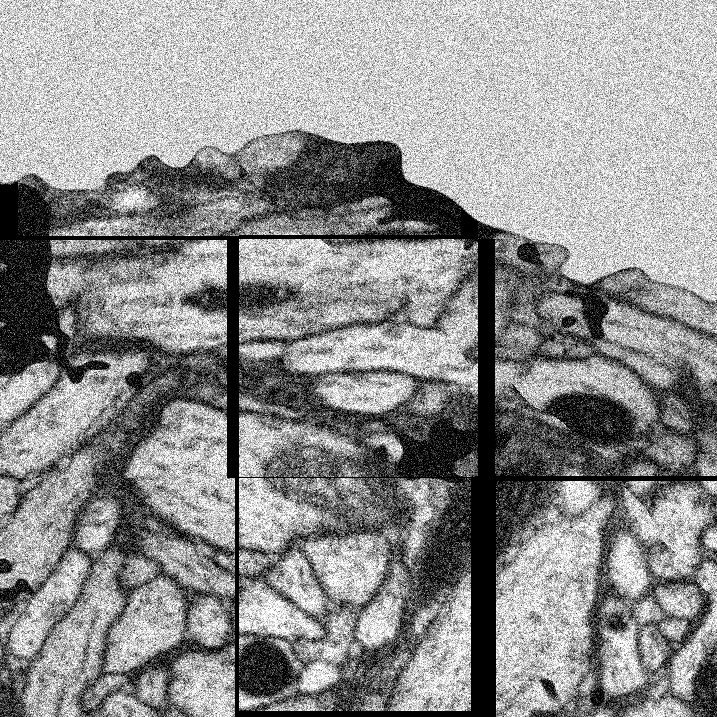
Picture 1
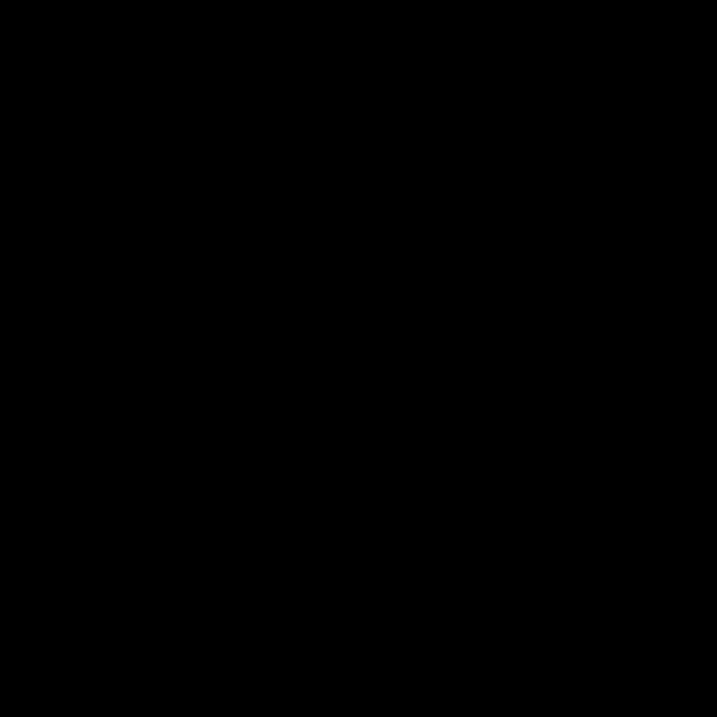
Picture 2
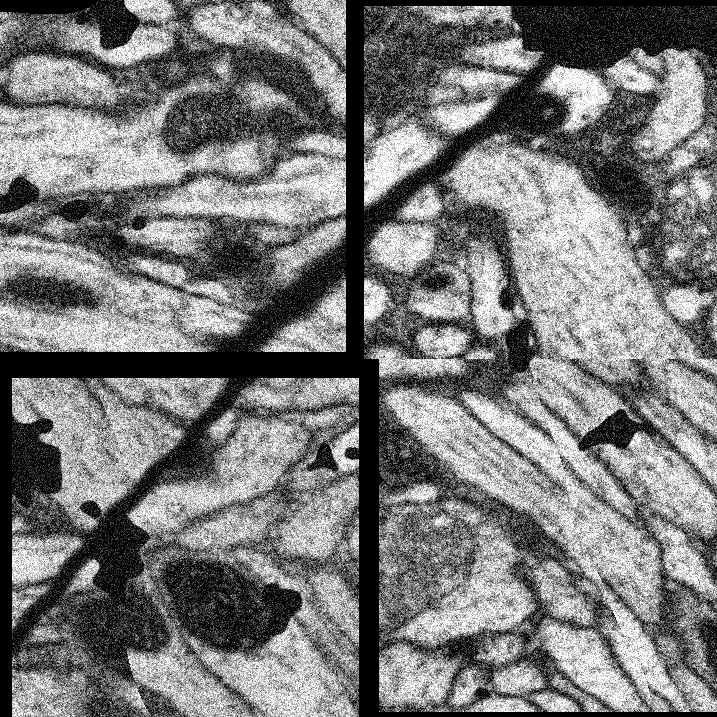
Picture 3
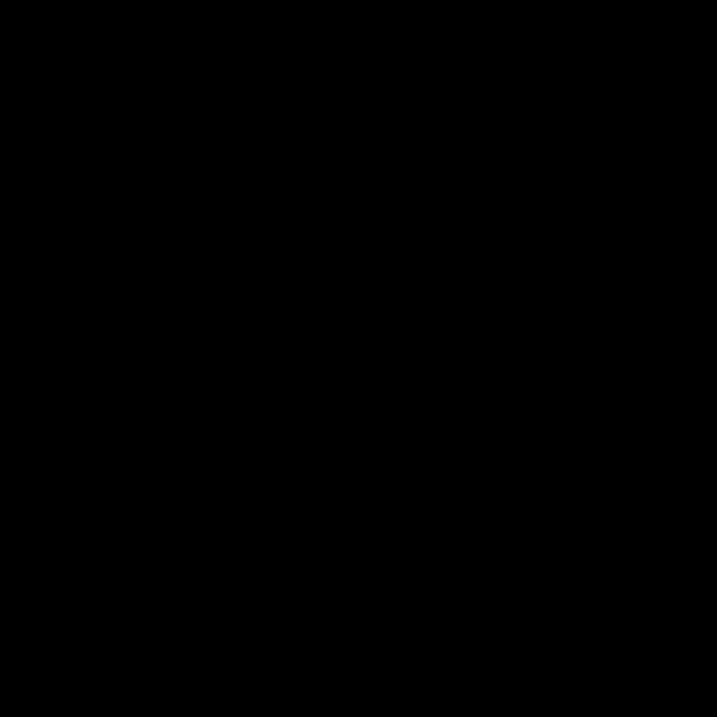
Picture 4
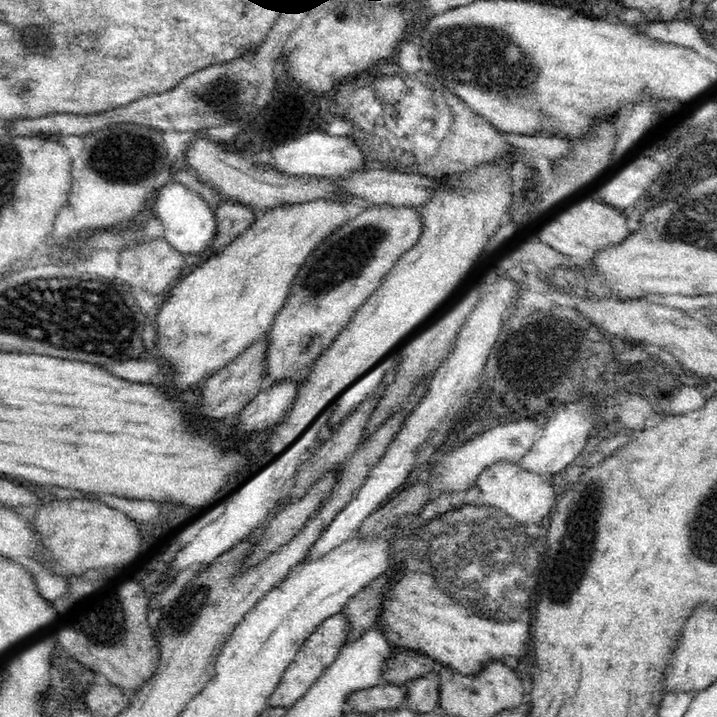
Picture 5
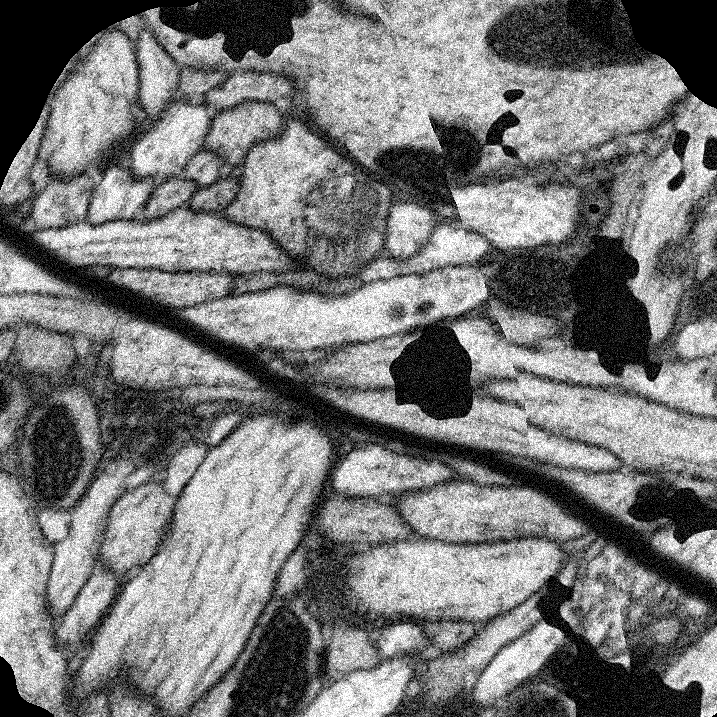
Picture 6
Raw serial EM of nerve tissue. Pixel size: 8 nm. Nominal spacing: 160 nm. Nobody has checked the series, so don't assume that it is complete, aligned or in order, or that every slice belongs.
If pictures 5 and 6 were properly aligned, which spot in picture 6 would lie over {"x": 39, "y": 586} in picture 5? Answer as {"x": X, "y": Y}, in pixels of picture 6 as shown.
{"x": 41, "y": 549}

